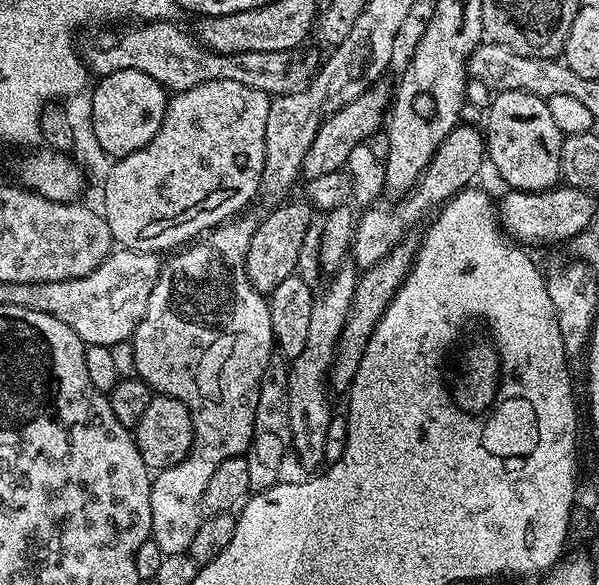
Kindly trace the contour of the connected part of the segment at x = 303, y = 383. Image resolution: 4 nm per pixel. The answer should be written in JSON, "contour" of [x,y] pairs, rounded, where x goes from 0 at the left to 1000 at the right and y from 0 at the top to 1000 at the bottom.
{"contour":[[[573,456],[553,474],[554,487],[541,508],[533,508],[518,537],[518,557],[511,576],[511,593],[504,605],[479,624],[482,643],[484,742],[487,744],[486,771],[494,773],[504,793],[516,803],[528,803],[543,791],[544,733],[558,709],[558,699],[548,692],[549,668],[544,665],[548,632],[554,624],[554,605],[561,597],[564,571],[584,530],[598,472],[586,456]]]}

